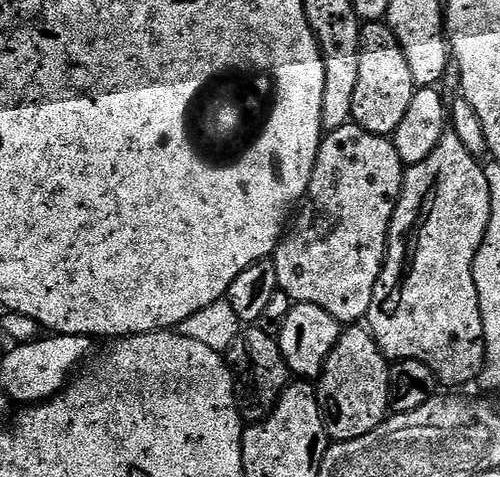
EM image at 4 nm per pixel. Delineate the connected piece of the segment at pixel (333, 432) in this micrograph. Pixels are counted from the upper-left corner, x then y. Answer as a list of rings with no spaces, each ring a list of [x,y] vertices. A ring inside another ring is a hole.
[[[348,327],[341,332],[316,385],[316,398],[320,401],[324,426],[333,442],[358,439],[374,431],[374,427],[381,425],[389,416],[389,364],[367,328]]]

